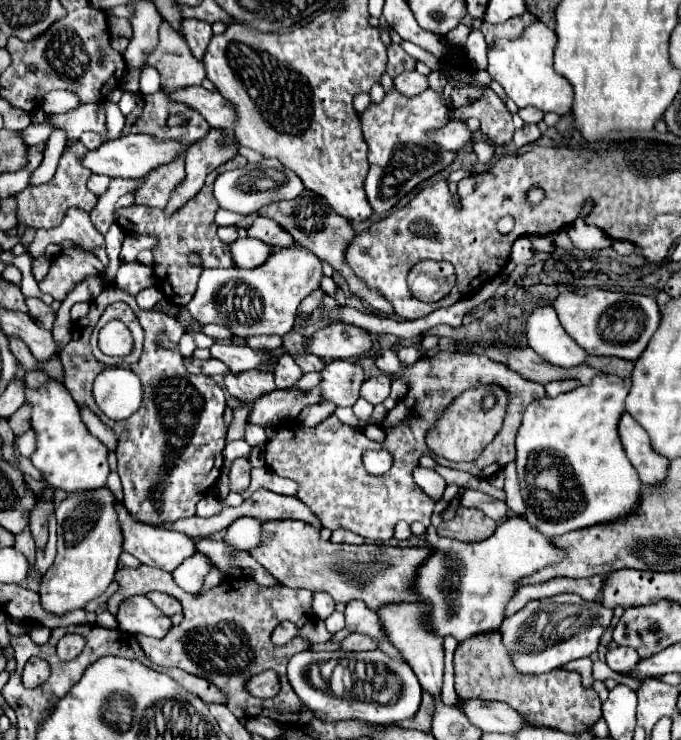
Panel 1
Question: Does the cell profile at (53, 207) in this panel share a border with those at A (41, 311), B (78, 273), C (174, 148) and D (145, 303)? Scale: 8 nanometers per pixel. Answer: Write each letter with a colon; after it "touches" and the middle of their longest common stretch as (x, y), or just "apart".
A: apart
B: apart
C: touches (83, 164)
D: apart

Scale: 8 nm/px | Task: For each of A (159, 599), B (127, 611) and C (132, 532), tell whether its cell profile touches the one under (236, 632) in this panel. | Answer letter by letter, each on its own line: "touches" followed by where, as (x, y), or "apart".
A: touches (168, 595)
B: touches (156, 637)
C: touches (156, 567)

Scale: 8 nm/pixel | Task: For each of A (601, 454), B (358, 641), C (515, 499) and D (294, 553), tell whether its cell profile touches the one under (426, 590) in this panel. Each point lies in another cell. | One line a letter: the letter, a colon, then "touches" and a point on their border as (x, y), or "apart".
A: touches (536, 528)
B: apart
C: touches (516, 515)
D: touches (418, 571)

